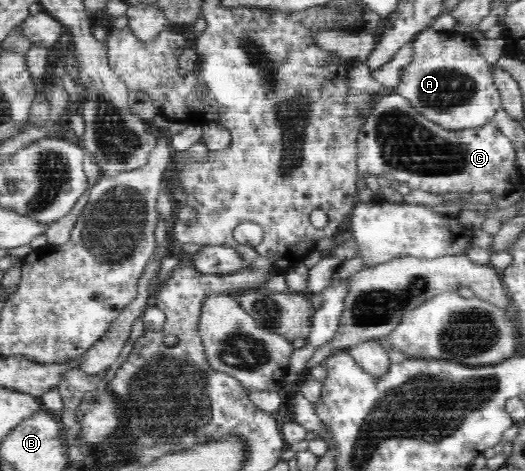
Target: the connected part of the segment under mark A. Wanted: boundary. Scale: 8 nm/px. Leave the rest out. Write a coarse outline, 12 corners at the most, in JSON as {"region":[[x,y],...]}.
{"region":[[428,27],[393,91],[446,130],[493,121],[500,92],[469,36]]}

